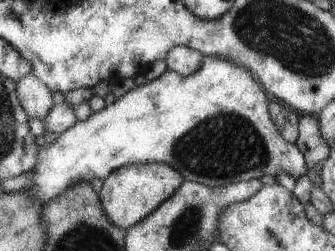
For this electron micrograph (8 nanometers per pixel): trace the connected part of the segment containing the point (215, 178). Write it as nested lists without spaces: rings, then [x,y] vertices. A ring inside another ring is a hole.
[[[205,55],[203,63],[193,75],[183,75],[169,68],[162,76],[128,91],[89,119],[79,120],[61,135],[42,141],[33,168],[37,176],[28,192],[42,204],[48,204],[77,182],[94,178],[103,181],[117,168],[153,162],[168,163],[177,168],[186,181],[213,187],[280,173],[289,174],[297,180],[307,174],[304,158],[294,143],[286,142],[278,132],[277,125],[268,116],[268,107],[266,94],[250,69],[221,56]]]

